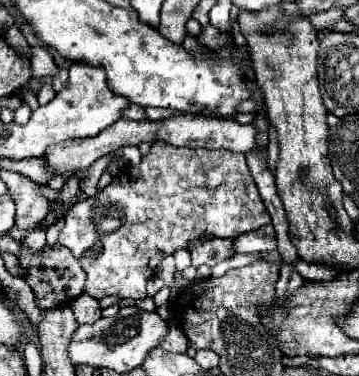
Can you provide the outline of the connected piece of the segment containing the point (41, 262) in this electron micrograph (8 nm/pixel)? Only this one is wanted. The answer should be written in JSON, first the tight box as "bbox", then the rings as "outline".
{"bbox":[20,244,86,308],"outline":[[[56,244],[54,248],[46,248],[44,256],[30,254],[22,246],[20,266],[28,270],[26,282],[34,290],[38,306],[42,306],[42,308],[50,308],[50,306],[56,306],[56,304],[66,304],[66,302],[70,302],[72,298],[76,298],[84,292],[84,280],[86,280],[84,270],[80,268],[78,260],[72,256],[72,252],[64,246],[60,246],[60,244]]]}

